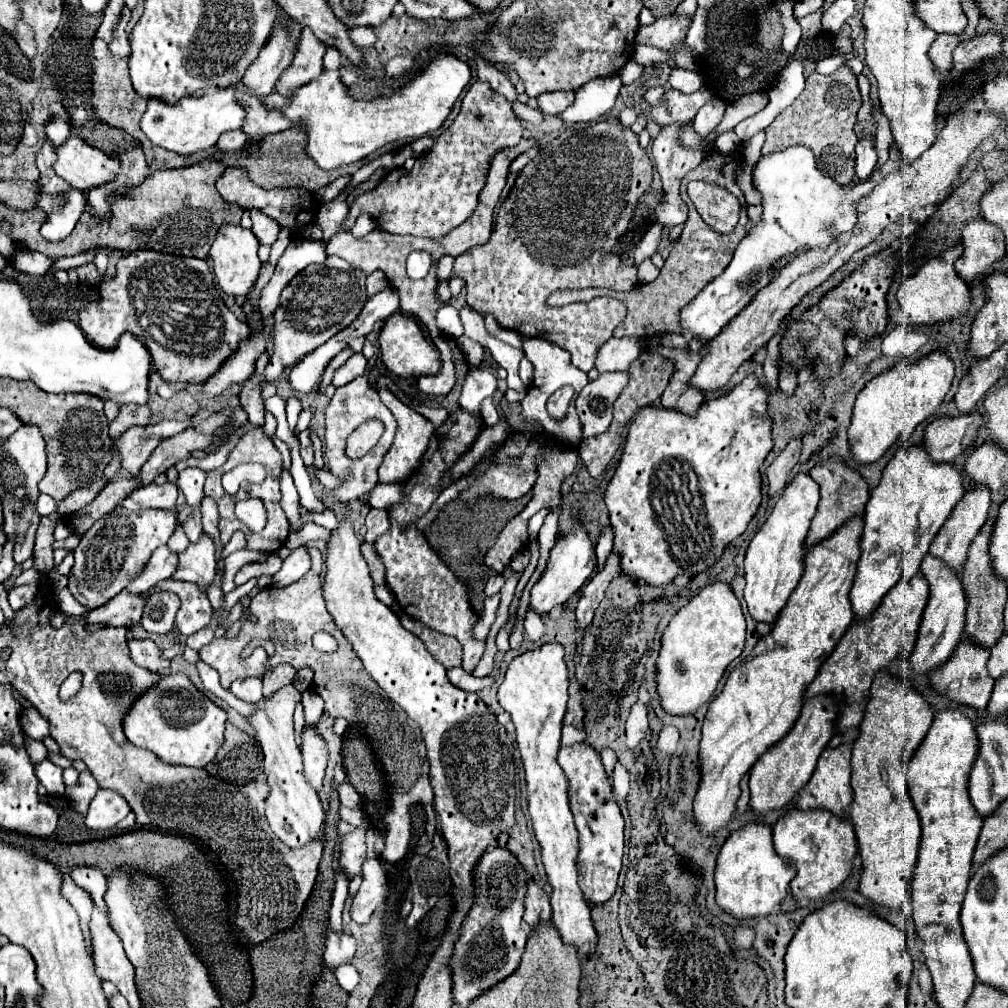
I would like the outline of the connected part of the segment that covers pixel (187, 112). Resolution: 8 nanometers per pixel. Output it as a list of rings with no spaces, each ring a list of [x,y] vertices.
[[[225,88],[201,98],[181,98],[173,106],[161,104],[159,100],[151,100],[141,118],[141,130],[155,146],[167,148],[179,156],[191,156],[195,152],[213,148],[223,132],[239,130],[243,126],[243,118],[245,110],[241,108],[241,104],[235,102],[235,90]]]

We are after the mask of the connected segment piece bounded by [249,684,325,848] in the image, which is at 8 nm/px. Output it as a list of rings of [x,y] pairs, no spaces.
[[[287,684],[269,700],[261,700],[257,704],[259,710],[253,716],[249,716],[265,754],[265,772],[267,782],[271,786],[271,794],[267,798],[267,822],[277,834],[277,838],[289,844],[291,848],[305,846],[313,836],[323,836],[323,820],[325,820],[319,796],[315,788],[305,780],[301,752],[295,744],[293,710],[299,700],[301,692],[293,684]]]

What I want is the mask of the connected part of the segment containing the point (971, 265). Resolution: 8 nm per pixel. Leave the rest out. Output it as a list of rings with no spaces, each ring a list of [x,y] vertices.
[[[983,216],[969,218],[961,232],[963,254],[955,262],[957,274],[971,284],[993,262],[1005,256],[1005,240],[1001,228],[987,222]]]

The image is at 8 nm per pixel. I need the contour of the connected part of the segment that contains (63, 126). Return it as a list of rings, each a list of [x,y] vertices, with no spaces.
[[[53,118],[47,122],[47,136],[53,142],[53,146],[59,146],[63,140],[69,138],[69,124],[61,118]]]

